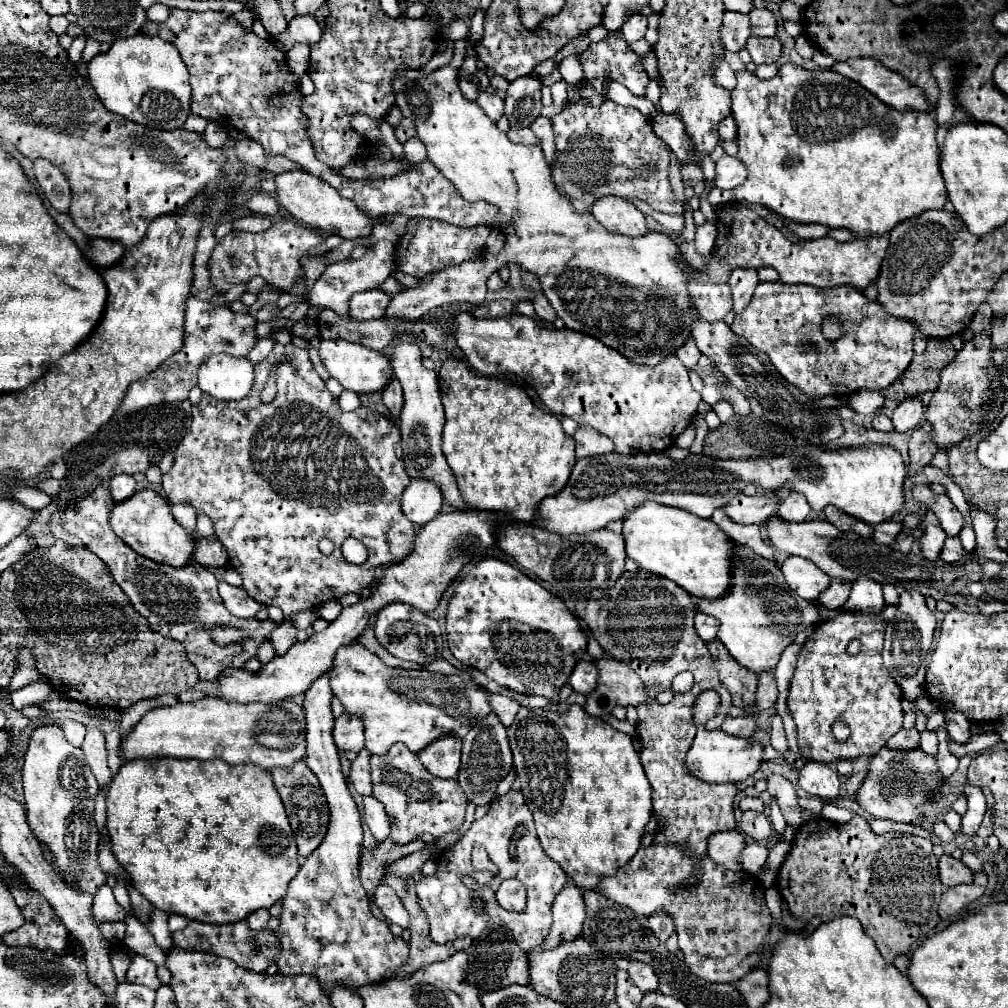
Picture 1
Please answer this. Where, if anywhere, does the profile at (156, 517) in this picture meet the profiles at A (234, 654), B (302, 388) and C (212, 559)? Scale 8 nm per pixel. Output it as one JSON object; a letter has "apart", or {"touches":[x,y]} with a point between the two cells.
{"A":{"touches":[136,551]},"B":{"touches":[165,498]},"C":{"touches":[193,549]}}

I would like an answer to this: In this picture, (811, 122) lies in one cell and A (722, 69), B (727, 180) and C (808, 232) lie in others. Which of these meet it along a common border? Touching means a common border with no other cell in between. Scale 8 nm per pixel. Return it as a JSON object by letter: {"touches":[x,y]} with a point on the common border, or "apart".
{"A":{"touches":[735,82]},"B":{"touches":[747,172]},"C":{"touches":[810,223]}}

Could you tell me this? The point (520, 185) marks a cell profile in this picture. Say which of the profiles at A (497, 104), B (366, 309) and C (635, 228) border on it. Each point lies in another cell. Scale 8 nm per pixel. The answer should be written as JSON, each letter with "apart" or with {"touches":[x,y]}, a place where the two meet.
{"A":{"touches":[485,112]},"B":{"touches":[386,307]},"C":{"touches":[611,232]}}

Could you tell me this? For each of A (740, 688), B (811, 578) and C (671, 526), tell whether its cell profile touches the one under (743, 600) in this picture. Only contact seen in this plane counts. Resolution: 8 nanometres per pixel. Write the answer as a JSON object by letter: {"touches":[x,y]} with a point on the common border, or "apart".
{"A":{"touches":[735,657]},"B":{"touches":[791,588]},"C":{"touches":[729,579]}}

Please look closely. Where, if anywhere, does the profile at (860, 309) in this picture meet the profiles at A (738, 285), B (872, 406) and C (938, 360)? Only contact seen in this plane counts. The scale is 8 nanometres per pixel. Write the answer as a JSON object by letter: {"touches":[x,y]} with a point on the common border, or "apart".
{"A":{"touches":[750,301]},"B":{"touches":[863,389]},"C":{"touches":[899,374]}}

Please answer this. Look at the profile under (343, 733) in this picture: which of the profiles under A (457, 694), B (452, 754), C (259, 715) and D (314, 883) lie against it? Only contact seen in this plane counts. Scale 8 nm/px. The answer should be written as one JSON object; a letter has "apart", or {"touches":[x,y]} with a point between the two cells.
{"A":{"touches":[360,724]},"B":"apart","C":"apart","D":{"touches":[333,736]}}

